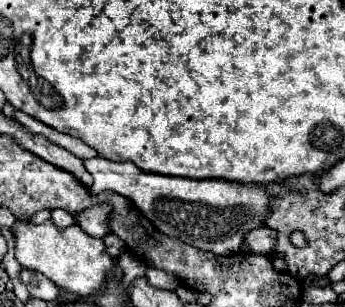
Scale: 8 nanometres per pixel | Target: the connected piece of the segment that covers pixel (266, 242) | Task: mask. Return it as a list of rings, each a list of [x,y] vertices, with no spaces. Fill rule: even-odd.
[[[261,227],[257,231],[251,231],[245,237],[245,241],[253,253],[265,253],[267,255],[277,243],[277,231],[269,229],[269,227]]]

